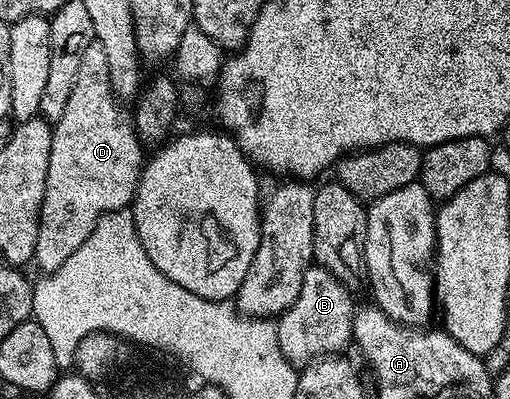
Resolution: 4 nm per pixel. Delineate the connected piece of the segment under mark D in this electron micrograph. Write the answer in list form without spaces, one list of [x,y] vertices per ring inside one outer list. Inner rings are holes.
[[[99,41],[85,48],[73,92],[65,103],[65,114],[51,131],[49,172],[39,213],[37,248],[33,259],[43,272],[61,268],[93,232],[97,220],[134,203],[135,189],[145,165],[144,147],[132,119],[119,114],[120,103],[110,87],[109,66]]]

